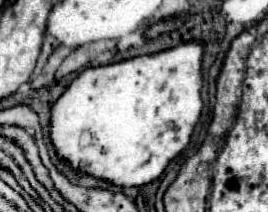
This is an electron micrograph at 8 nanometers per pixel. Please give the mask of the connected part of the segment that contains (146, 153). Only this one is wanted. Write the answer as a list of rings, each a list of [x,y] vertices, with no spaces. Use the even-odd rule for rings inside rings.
[[[189,42],[153,56],[83,70],[51,108],[51,144],[57,158],[75,172],[79,170],[119,188],[143,186],[159,178],[167,164],[189,144],[201,116],[201,58],[203,46]]]

